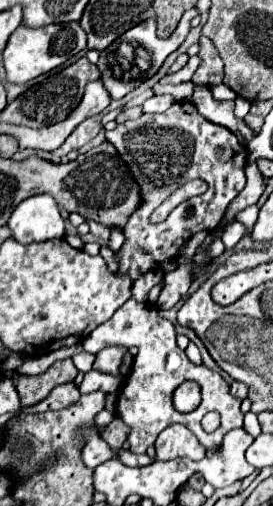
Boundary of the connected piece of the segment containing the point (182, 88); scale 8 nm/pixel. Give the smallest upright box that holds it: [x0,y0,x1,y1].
[153,81,196,101]

